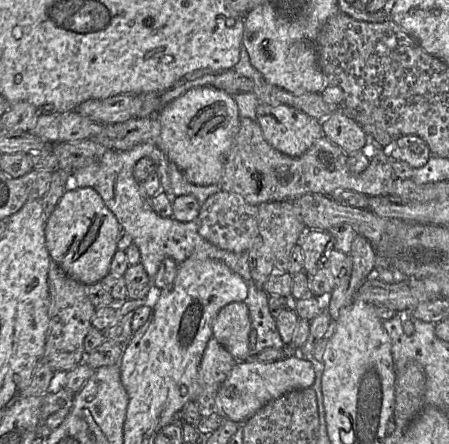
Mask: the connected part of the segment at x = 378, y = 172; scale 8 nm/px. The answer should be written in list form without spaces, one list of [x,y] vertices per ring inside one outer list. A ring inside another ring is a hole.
[[[239,116],[239,130],[233,146],[224,164],[223,175],[217,183],[221,190],[239,194],[248,204],[258,206],[271,201],[292,201],[304,194],[316,193],[331,197],[337,190],[352,190],[367,196],[392,194],[392,185],[396,179],[391,157],[379,150],[371,159],[368,167],[360,174],[353,174],[347,166],[346,153],[325,136],[318,139],[304,154],[291,157],[273,148],[264,138],[257,120]]]

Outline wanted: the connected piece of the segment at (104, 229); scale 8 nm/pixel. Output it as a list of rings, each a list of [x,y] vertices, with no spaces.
[[[91,187],[65,191],[45,223],[45,244],[52,261],[72,279],[89,285],[105,277],[117,250],[120,225]]]

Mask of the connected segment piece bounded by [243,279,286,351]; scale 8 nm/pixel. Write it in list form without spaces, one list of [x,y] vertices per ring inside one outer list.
[[[251,279],[247,286],[248,295],[243,302],[248,308],[251,329],[256,332],[255,349],[260,351],[265,348],[284,348],[286,345],[279,334],[275,318],[269,311],[269,294],[257,287]]]

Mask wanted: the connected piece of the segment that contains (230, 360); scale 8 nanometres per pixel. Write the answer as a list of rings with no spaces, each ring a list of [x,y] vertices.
[[[213,337],[208,340],[197,375],[195,402],[201,416],[219,413],[217,393],[236,364],[233,356]]]

